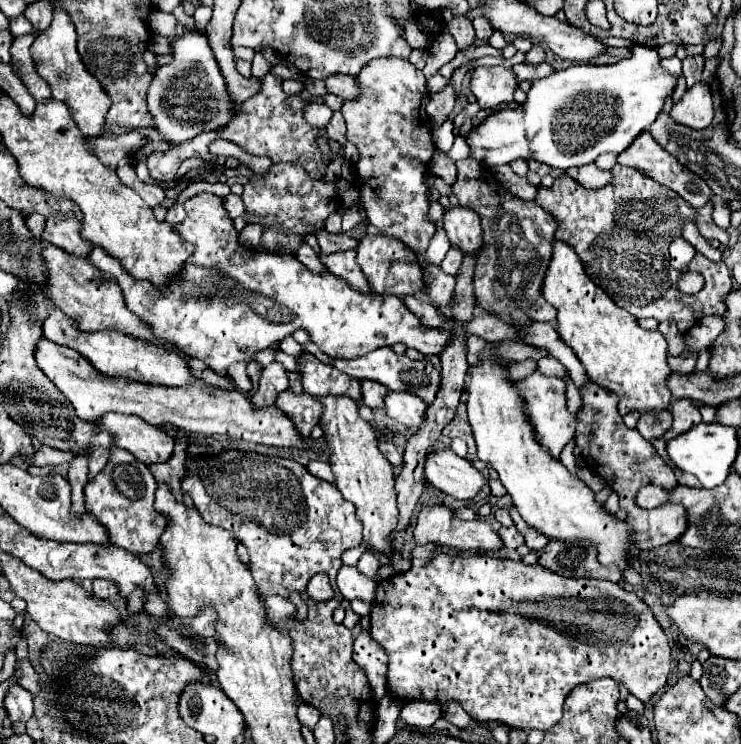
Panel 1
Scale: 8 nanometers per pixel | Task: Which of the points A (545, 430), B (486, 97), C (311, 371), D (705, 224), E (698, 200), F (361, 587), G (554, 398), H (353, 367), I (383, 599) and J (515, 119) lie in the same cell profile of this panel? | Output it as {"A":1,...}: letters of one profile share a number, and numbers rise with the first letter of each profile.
{"A":1,"B":2,"C":3,"D":4,"E":5,"F":6,"G":1,"H":7,"I":8,"J":9}

